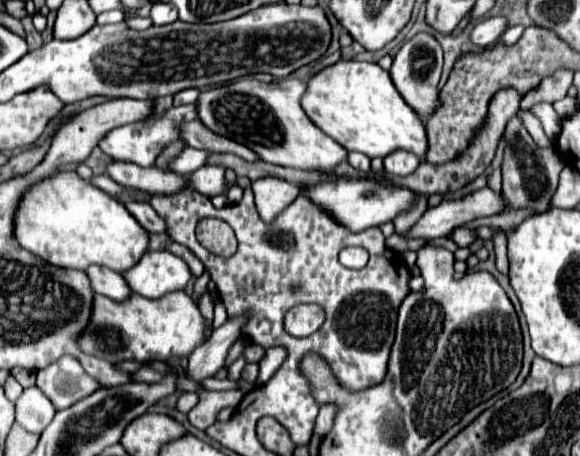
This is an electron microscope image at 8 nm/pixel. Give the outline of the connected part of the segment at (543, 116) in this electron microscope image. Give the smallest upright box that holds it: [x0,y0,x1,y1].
[532,104,560,138]

